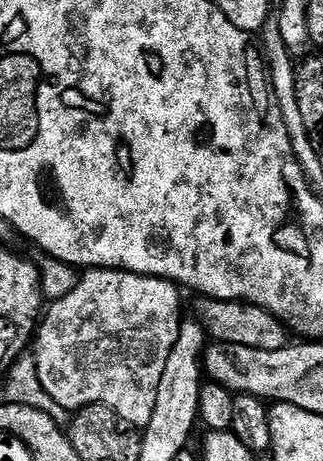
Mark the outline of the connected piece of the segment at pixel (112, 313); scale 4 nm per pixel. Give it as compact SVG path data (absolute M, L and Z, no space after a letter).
M91 268L78 279L69 296L58 298L46 307L33 339L33 353L41 388L68 412L87 406L108 406L132 428L145 428L157 404L165 363L179 335L180 287L168 278L151 278L128 270Z

